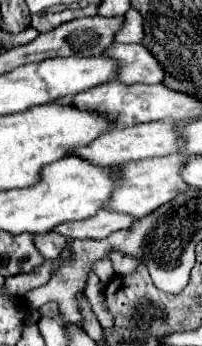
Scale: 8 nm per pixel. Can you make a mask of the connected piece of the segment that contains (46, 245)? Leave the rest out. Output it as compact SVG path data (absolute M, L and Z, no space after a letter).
M46 232L46 234L40 234L40 236L34 236L34 240L36 240L36 248L40 250L40 254L46 260L58 260L62 250L68 244L68 240L64 236L56 236L54 232Z

